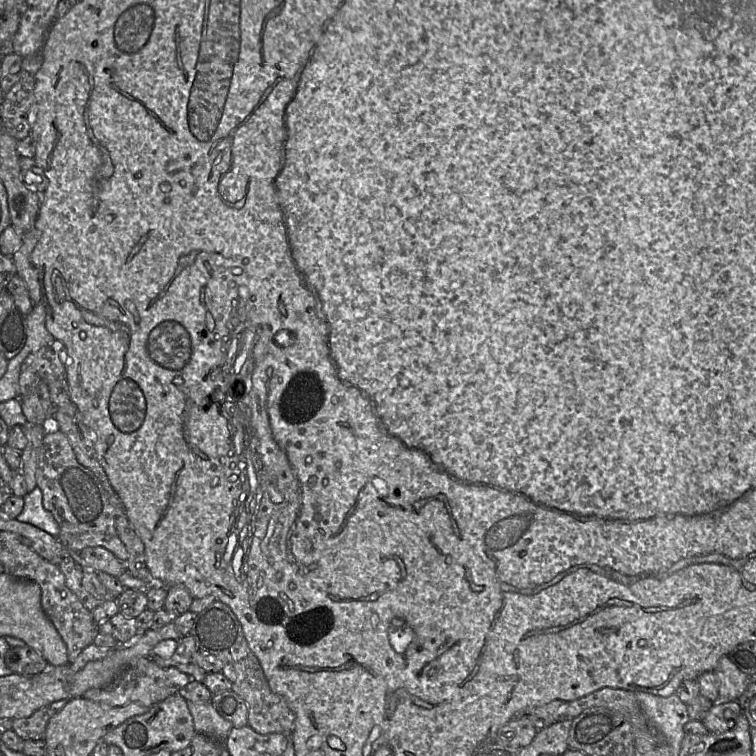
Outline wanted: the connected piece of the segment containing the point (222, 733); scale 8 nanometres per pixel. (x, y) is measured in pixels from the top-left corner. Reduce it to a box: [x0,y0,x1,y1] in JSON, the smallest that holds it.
[187,701,234,745]

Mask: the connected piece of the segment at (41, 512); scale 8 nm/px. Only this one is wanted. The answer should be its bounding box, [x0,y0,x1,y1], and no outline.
[17,486,60,538]

